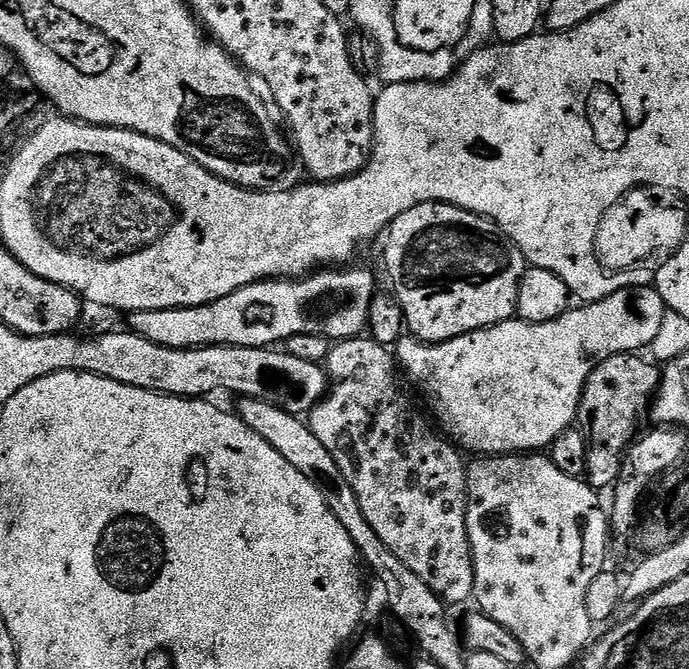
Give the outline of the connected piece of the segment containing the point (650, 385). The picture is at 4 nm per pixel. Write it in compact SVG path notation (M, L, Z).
M619 352L617 356L599 361L586 378L586 386L580 395L578 424L588 445L583 475L593 489L608 490L616 483L625 453L637 435L636 423L643 412L645 415L647 404L660 384L661 369L642 357Z

